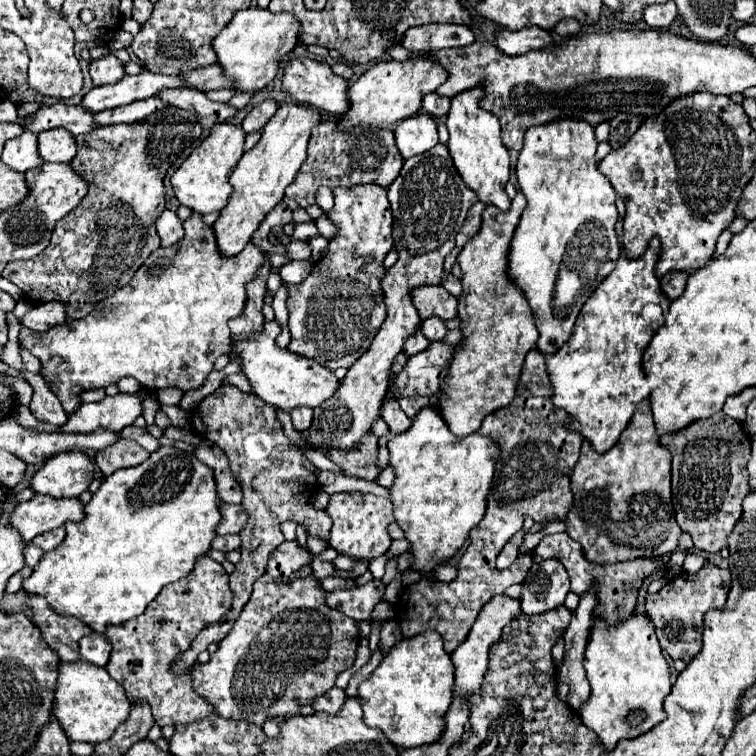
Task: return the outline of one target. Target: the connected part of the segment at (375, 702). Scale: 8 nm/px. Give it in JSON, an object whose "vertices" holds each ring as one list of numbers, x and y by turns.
{"vertices":[[437,632,401,640,359,686,365,722,387,734,387,740,397,748,435,744,445,728,443,714,451,708,453,684,453,662,443,650,443,640]]}

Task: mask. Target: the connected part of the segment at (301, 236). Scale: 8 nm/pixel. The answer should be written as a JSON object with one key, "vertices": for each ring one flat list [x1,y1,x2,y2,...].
{"vertices":[[307,222,307,224,295,224,295,230,293,230,293,238,297,240,309,240,311,236,317,234,317,228,313,222]]}

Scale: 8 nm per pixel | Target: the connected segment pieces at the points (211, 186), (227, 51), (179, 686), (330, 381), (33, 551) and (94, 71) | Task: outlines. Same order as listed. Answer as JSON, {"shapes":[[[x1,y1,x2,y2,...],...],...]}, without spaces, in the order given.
{"shapes":[[[229,122,215,124,211,128,211,134,202,140,189,158,179,166,179,170,171,176,171,186,175,190,177,200,199,214,221,212,227,206,227,200,233,192,229,184,229,176,243,156,243,142,245,142,245,132,241,130,241,126]],[[245,8,219,32,213,40,217,62,223,66,225,74,235,80,241,92,263,90,277,74,281,62,295,50,299,44,299,20,289,12,273,14,265,8]],[[199,556,195,572,187,580,167,584,153,600,143,616,129,620,127,624,107,628,105,636,113,644,107,672,117,680,129,698,129,702,147,702,153,710,157,726,177,726,201,720,213,712,213,706,205,702,193,688,191,676,175,676,171,662,179,652,185,652,193,638,213,622,219,622,231,608,233,594,229,590,229,574,225,568,209,556]],[[273,320,273,322,265,322,263,330,251,337,231,336,229,358,239,358,241,362,239,368,247,376,251,384,251,392,259,400,277,406,285,412,293,410,295,406,311,406,311,408,321,406,327,398,335,394,339,380,333,376,331,370,323,368,319,362,279,348,275,344,277,334,279,334,279,324]],[[27,544,25,546,25,564,27,566,35,566,39,560,41,560,41,556,43,556,43,552,41,552,41,548,37,548,35,544]],[[107,52,105,56,101,56,99,60,89,64,89,74,91,74,95,86,103,86,103,84,119,82,121,76,125,74,125,70,123,70,123,62,119,58,115,58,111,52]]]}

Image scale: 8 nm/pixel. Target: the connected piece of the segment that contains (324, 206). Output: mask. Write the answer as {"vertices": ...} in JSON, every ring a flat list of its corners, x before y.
{"vertices":[[319,188,317,192,317,206,327,214,333,208,333,194,331,188]]}

